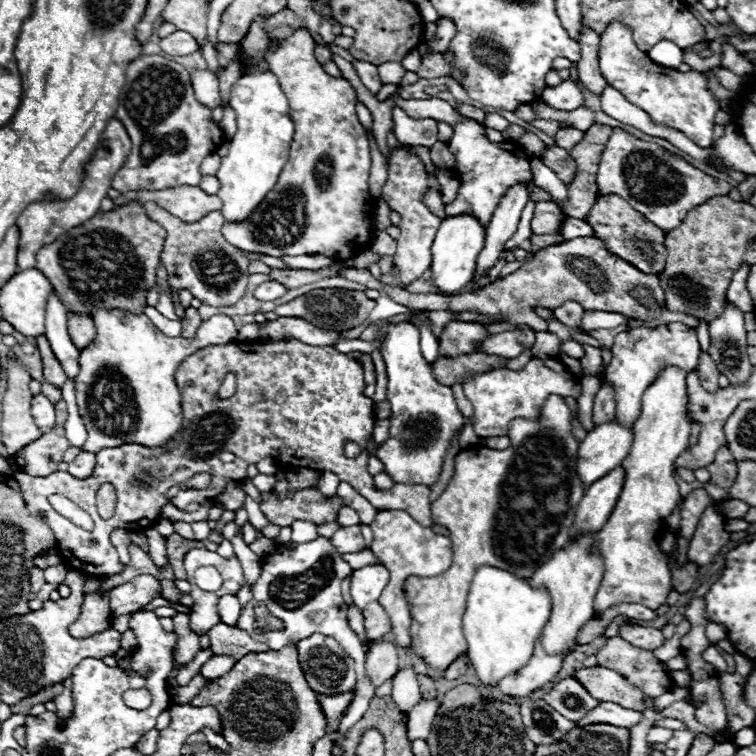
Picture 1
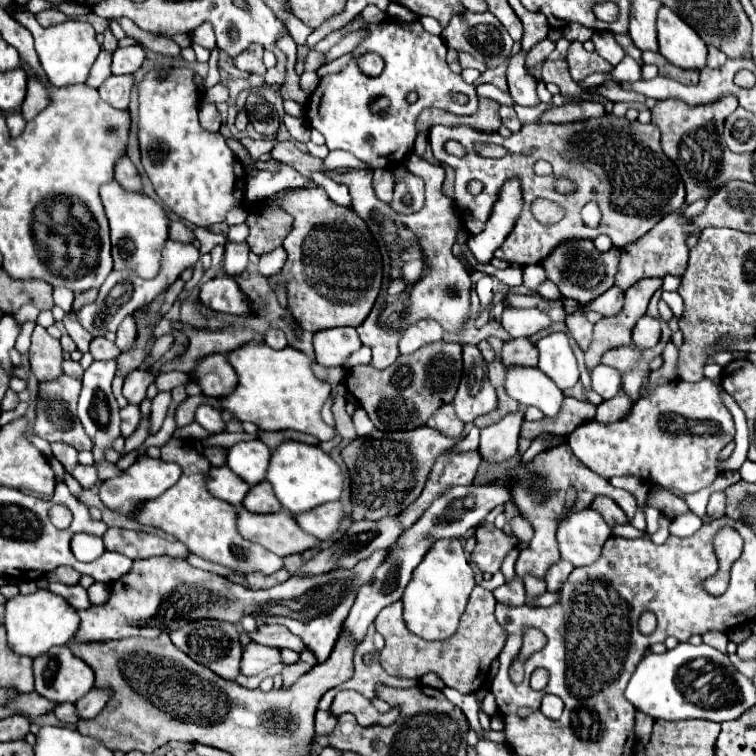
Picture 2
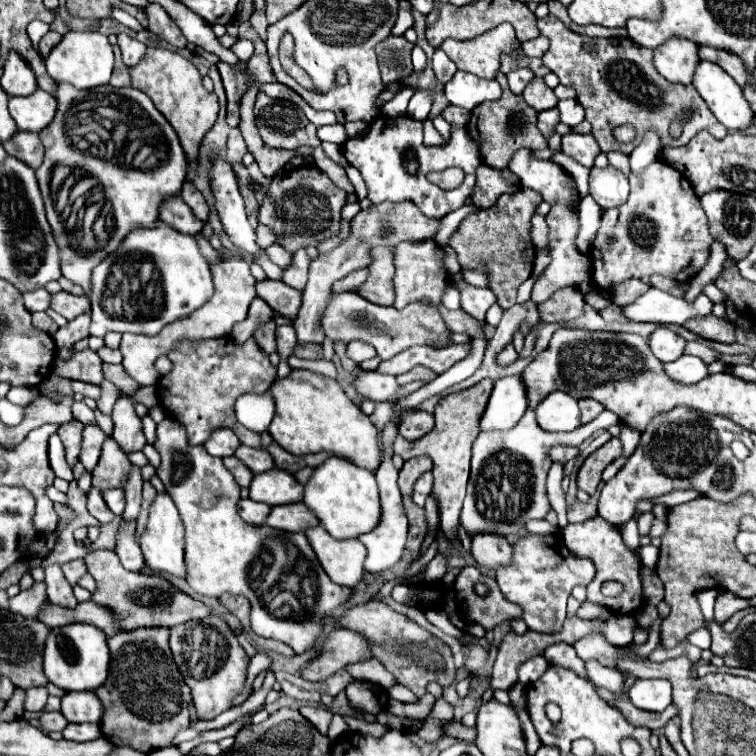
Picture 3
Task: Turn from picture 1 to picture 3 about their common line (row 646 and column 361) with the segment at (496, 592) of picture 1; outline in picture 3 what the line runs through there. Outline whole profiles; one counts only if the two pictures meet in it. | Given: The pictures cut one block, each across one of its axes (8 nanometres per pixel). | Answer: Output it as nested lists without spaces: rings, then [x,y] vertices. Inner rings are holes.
[[[332,456],[314,468],[304,486],[302,502],[334,538],[358,538],[360,534],[374,530],[380,522],[380,496],[374,474],[344,458]]]

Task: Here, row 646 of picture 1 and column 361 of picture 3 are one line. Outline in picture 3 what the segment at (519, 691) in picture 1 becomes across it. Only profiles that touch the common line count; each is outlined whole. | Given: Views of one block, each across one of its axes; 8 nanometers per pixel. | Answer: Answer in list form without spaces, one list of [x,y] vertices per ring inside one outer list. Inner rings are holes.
[[[394,412],[392,420],[382,430],[384,460],[382,460],[378,472],[376,472],[376,482],[378,482],[378,490],[380,490],[380,508],[382,508],[380,524],[376,526],[376,530],[370,530],[368,534],[360,534],[360,538],[358,538],[368,550],[368,556],[364,560],[364,570],[372,572],[372,574],[388,570],[400,560],[404,544],[406,544],[406,534],[408,534],[408,520],[406,520],[406,512],[404,512],[404,506],[402,506],[402,494],[398,490],[398,470],[392,464],[392,440],[398,434],[396,424],[398,424],[398,412]]]

